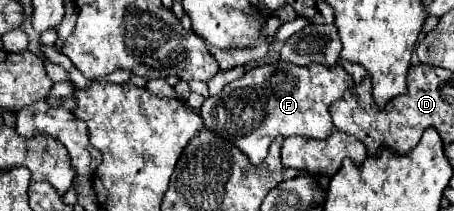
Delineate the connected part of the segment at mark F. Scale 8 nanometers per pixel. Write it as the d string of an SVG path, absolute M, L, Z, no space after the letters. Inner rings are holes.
M274 61L250 69L242 79L228 83L220 95L208 97L200 109L204 125L238 145L252 163L262 163L270 143L278 135L306 135L326 139L334 125L330 119L330 105L354 85L352 77L340 65L294 65L288 61Z

